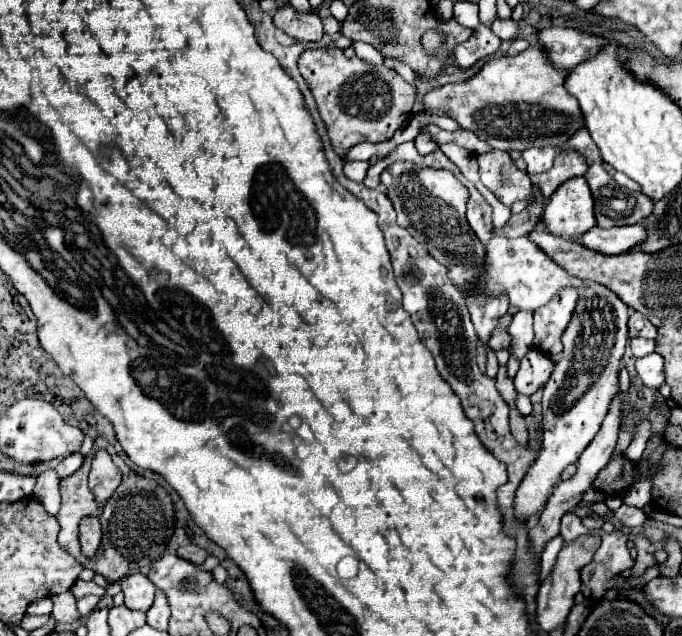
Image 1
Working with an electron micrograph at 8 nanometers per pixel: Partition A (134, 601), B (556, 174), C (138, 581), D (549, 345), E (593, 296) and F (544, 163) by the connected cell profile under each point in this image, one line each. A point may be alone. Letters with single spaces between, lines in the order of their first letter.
A C
B
D
E
F

